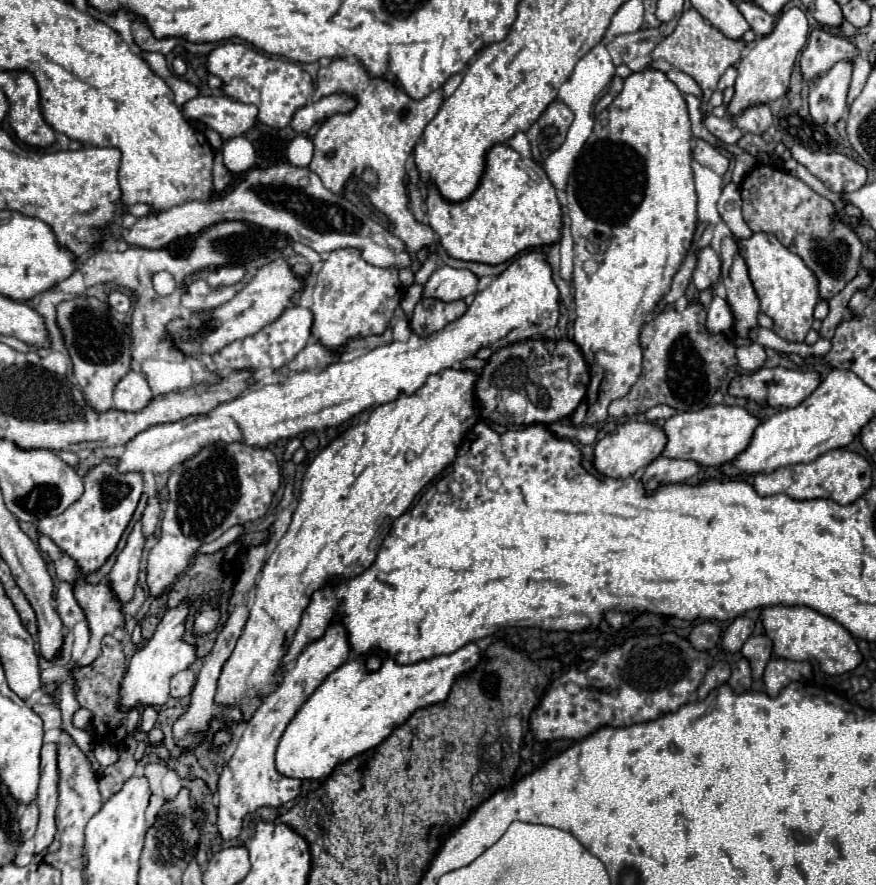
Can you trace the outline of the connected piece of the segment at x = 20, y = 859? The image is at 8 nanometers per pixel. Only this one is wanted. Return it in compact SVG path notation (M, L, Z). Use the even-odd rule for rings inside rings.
M28 850L26 851L22 851L22 852L18 852L16 854L16 857L14 859L14 864L19 866L19 867L23 867L26 865L29 865L31 862L40 862L41 860L43 860L44 854L42 853L42 856L40 854L29 854L30 852Z

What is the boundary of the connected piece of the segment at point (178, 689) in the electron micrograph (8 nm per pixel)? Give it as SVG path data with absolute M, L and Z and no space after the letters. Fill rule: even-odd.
M184 669L180 673L176 673L170 681L170 695L180 699L180 697L186 697L192 693L192 687L196 683L196 677L192 673L192 669Z

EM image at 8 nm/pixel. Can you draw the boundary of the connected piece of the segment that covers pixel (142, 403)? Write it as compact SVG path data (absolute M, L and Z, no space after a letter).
M130 371L126 377L122 377L122 381L114 389L114 409L118 411L136 413L144 409L150 401L152 401L152 391L146 379L136 371Z

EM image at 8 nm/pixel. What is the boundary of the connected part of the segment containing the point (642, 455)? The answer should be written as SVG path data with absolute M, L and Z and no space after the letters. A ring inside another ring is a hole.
M626 421L594 445L594 467L598 473L606 477L626 479L630 475L636 475L636 471L640 473L642 469L646 469L662 453L664 445L666 445L666 435L660 427L646 421L644 423Z

